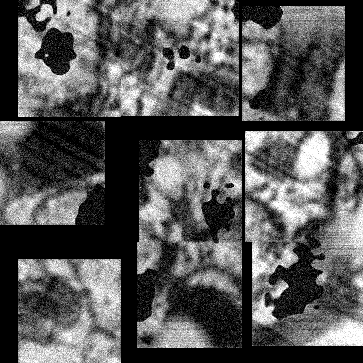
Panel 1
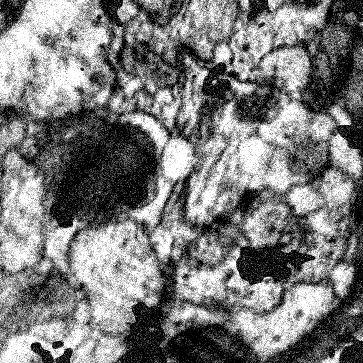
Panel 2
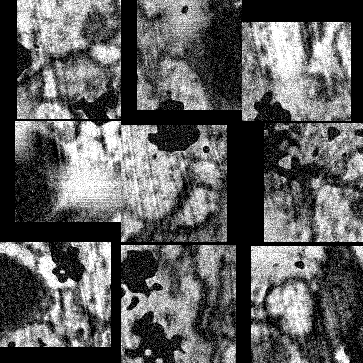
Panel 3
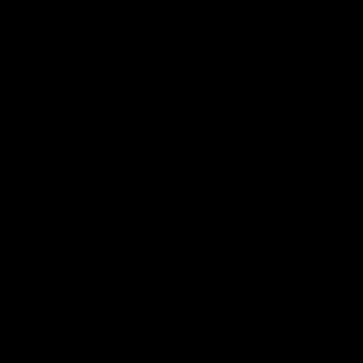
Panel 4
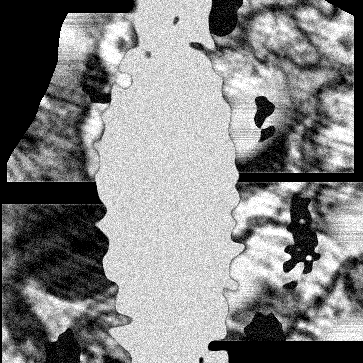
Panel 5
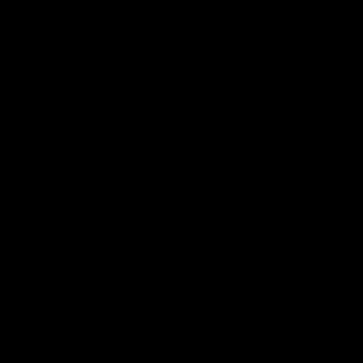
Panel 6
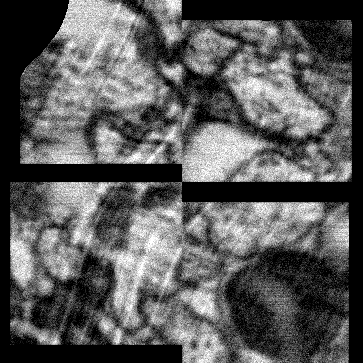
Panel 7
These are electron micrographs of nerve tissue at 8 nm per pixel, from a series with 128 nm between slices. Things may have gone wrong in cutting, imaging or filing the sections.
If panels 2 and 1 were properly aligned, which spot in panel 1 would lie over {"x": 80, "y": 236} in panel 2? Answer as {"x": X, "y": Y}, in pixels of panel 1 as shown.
{"x": 50, "y": 206}

